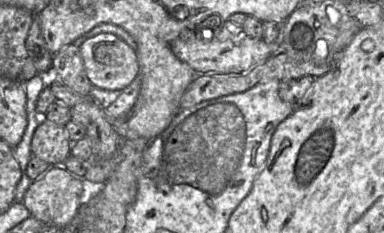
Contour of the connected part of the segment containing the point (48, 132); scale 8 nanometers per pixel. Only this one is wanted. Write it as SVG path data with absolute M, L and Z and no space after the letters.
M45 120L34 132L31 152L51 166L61 166L70 155L72 144L65 126Z

